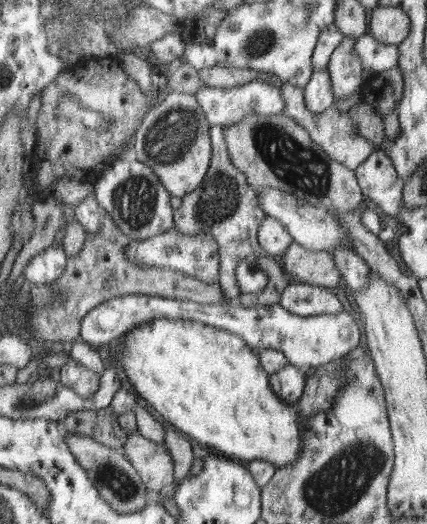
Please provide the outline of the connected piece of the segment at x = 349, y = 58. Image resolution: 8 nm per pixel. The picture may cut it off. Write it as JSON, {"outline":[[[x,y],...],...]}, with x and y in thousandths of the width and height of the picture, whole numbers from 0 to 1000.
{"outline":[[[806,69],[801,84],[792,86],[773,109],[766,132],[778,153],[782,195],[810,189],[850,168],[845,155],[852,130],[829,103],[834,78],[834,73]]]}

